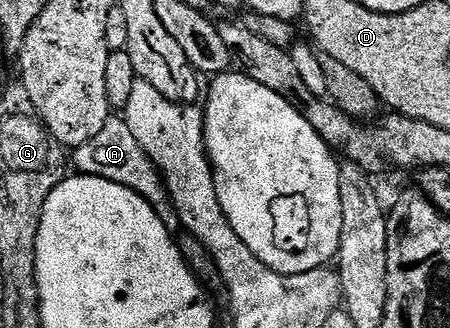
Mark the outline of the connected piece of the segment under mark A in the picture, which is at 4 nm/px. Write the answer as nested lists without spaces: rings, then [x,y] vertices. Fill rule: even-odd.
[[[109,118],[106,126],[102,126],[102,130],[98,130],[98,134],[90,138],[90,142],[75,149],[74,156],[77,173],[113,180],[134,190],[142,198],[146,198],[146,202],[150,202],[150,206],[156,211],[158,218],[162,218],[167,228],[170,230],[180,228],[180,218],[176,214],[176,207],[172,205],[172,197],[164,185],[163,176],[146,154],[146,150],[138,146],[138,138],[130,134],[130,126],[122,118]]]

